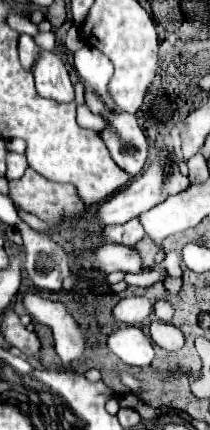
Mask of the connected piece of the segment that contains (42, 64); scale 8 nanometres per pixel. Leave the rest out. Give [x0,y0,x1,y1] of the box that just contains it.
[32,50,74,103]

